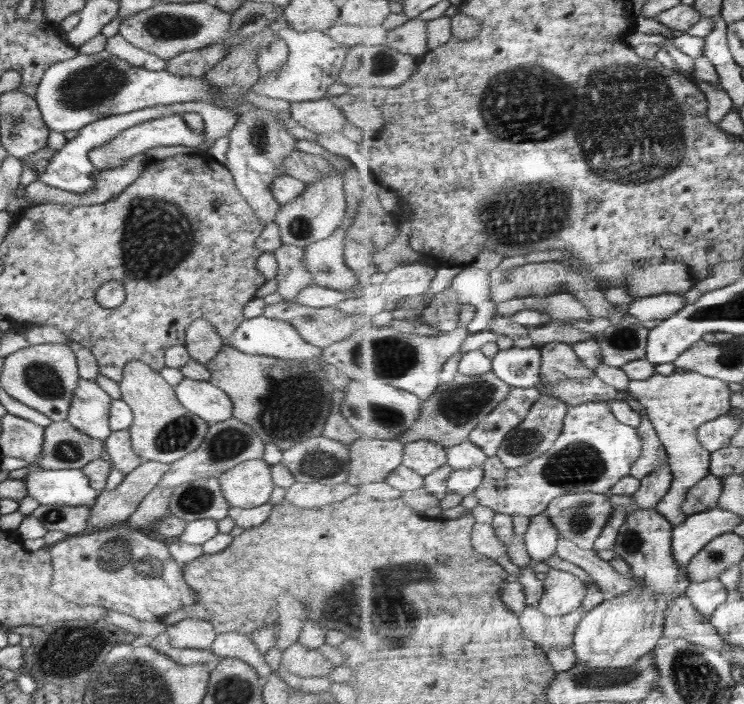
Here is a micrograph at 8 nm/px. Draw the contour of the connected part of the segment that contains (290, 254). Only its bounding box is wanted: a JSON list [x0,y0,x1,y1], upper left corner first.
[273,244,315,301]

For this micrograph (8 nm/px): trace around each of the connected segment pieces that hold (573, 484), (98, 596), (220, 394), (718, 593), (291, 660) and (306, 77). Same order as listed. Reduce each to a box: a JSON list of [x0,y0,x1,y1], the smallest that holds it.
[[475,401,644,517],[47,523,198,622],[159,366,232,424],[686,578,728,620],[282,641,336,677],[249,17,349,103]]

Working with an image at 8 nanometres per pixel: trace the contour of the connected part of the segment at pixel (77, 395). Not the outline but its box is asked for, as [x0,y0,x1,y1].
[66,377,113,443]

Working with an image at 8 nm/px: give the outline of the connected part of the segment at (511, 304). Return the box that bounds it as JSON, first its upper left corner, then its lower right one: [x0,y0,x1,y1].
[498,286,592,319]

